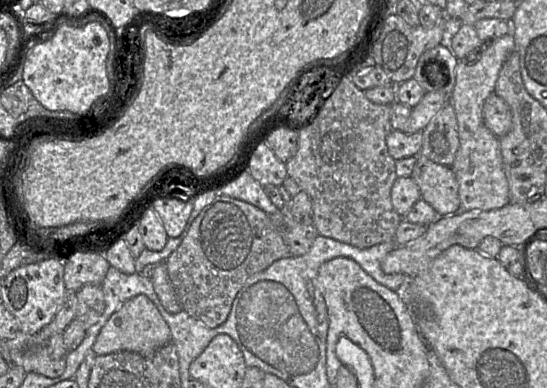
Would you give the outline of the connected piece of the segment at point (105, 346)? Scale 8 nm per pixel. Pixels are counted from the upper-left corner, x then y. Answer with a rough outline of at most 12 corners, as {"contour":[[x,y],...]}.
{"contour":[[144,294],[127,300],[92,351],[152,357],[171,330]]}

